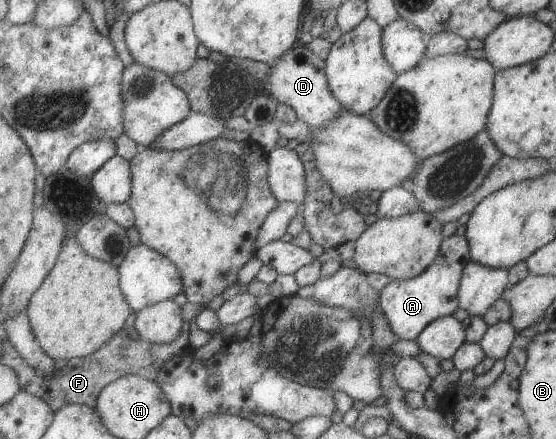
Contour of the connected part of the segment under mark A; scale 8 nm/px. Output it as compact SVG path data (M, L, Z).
M453 234L443 238L441 251L430 267L410 280L393 280L382 290L380 304L396 335L415 341L422 329L443 316L451 316L458 307L458 283L462 269L470 261L469 242L465 237Z

